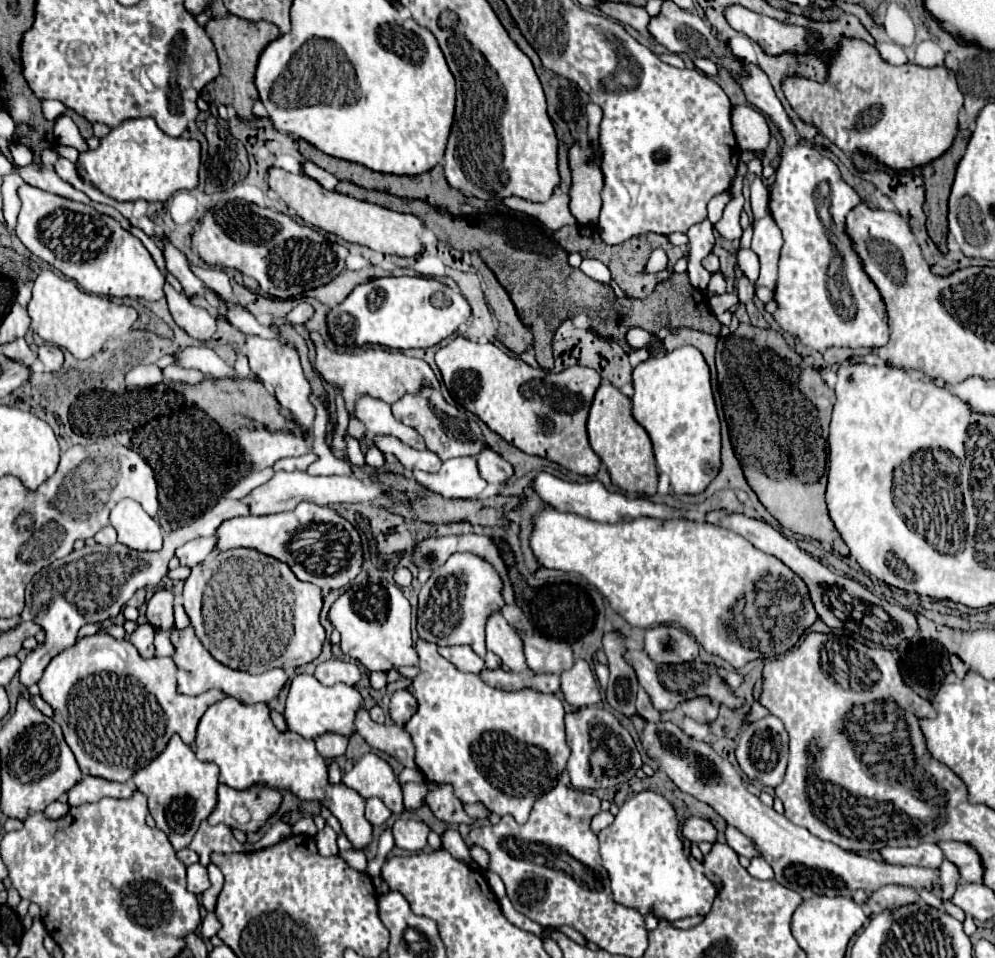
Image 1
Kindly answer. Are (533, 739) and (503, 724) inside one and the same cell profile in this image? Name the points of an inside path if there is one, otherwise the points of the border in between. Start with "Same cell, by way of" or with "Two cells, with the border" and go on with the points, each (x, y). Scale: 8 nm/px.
Same cell, by way of (529, 734), (520, 721)

